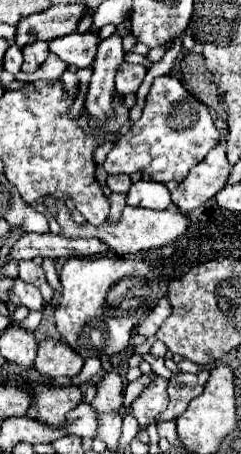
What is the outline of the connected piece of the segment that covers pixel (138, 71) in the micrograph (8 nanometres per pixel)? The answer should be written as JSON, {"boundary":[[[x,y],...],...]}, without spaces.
{"boundary":[[[123,62],[117,70],[117,76],[115,76],[115,88],[119,94],[127,96],[131,92],[137,92],[143,78],[147,74],[147,68],[141,66],[141,64],[131,64],[131,62]]]}

